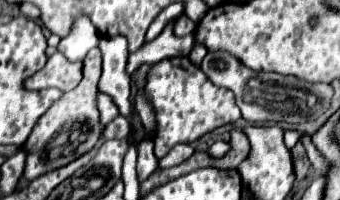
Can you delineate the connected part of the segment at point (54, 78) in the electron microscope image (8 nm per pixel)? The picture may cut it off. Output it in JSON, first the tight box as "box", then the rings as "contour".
{"box":[24,52,82,92],"contour":[[[54,52],[48,58],[48,64],[34,76],[24,82],[26,90],[42,90],[42,88],[60,88],[64,92],[78,86],[82,80],[82,60],[70,62],[64,54]]]}

